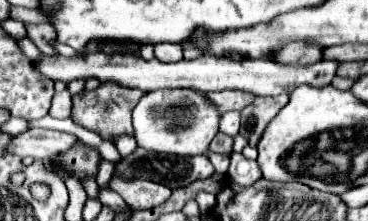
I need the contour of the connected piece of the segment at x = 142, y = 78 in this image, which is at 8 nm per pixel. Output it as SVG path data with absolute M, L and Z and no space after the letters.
M87 53L77 57L63 57L63 55L41 55L35 61L35 69L47 79L71 83L75 79L97 79L101 83L121 83L121 87L153 91L165 87L191 87L203 93L211 91L225 91L225 89L241 89L259 97L275 97L281 93L291 93L299 85L323 87L329 85L335 77L335 69L339 63L335 61L317 61L307 67L299 65L277 65L269 59L231 59L231 57L201 57L193 61L177 61L177 63L163 63L159 59L145 61L137 55L105 55L105 53Z

